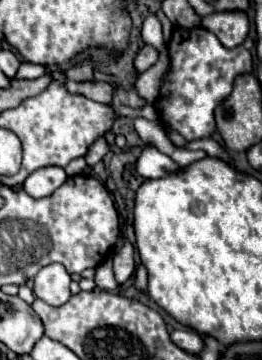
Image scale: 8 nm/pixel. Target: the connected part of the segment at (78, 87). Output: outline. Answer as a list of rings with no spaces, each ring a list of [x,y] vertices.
[[[67,80],[67,90],[71,94],[81,94],[93,102],[99,102],[99,104],[111,104],[113,100],[113,88],[111,84],[107,82],[73,82],[73,80]]]

